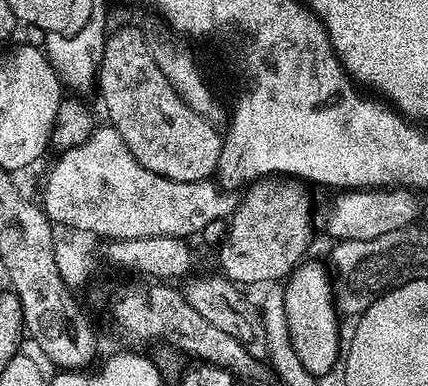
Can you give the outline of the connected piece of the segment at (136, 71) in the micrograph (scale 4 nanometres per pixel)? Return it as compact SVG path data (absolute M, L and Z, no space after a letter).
M119 29L108 36L104 43L104 51L97 57L97 87L99 85L99 93L103 96L103 105L107 108L106 120L112 129L117 131L117 135L121 135L121 139L125 139L125 147L129 147L129 151L133 151L133 159L137 159L137 163L141 163L141 167L145 167L149 171L153 171L153 175L161 175L165 179L173 179L174 181L206 181L218 170L219 160L221 159L221 151L223 150L223 137L210 124L208 118L201 116L197 111L193 111L181 99L181 95L173 87L173 83L169 83L169 79L165 77L165 71L159 69L159 64L155 62L155 55L152 46L147 46L147 41L143 38L143 33L139 29Z

